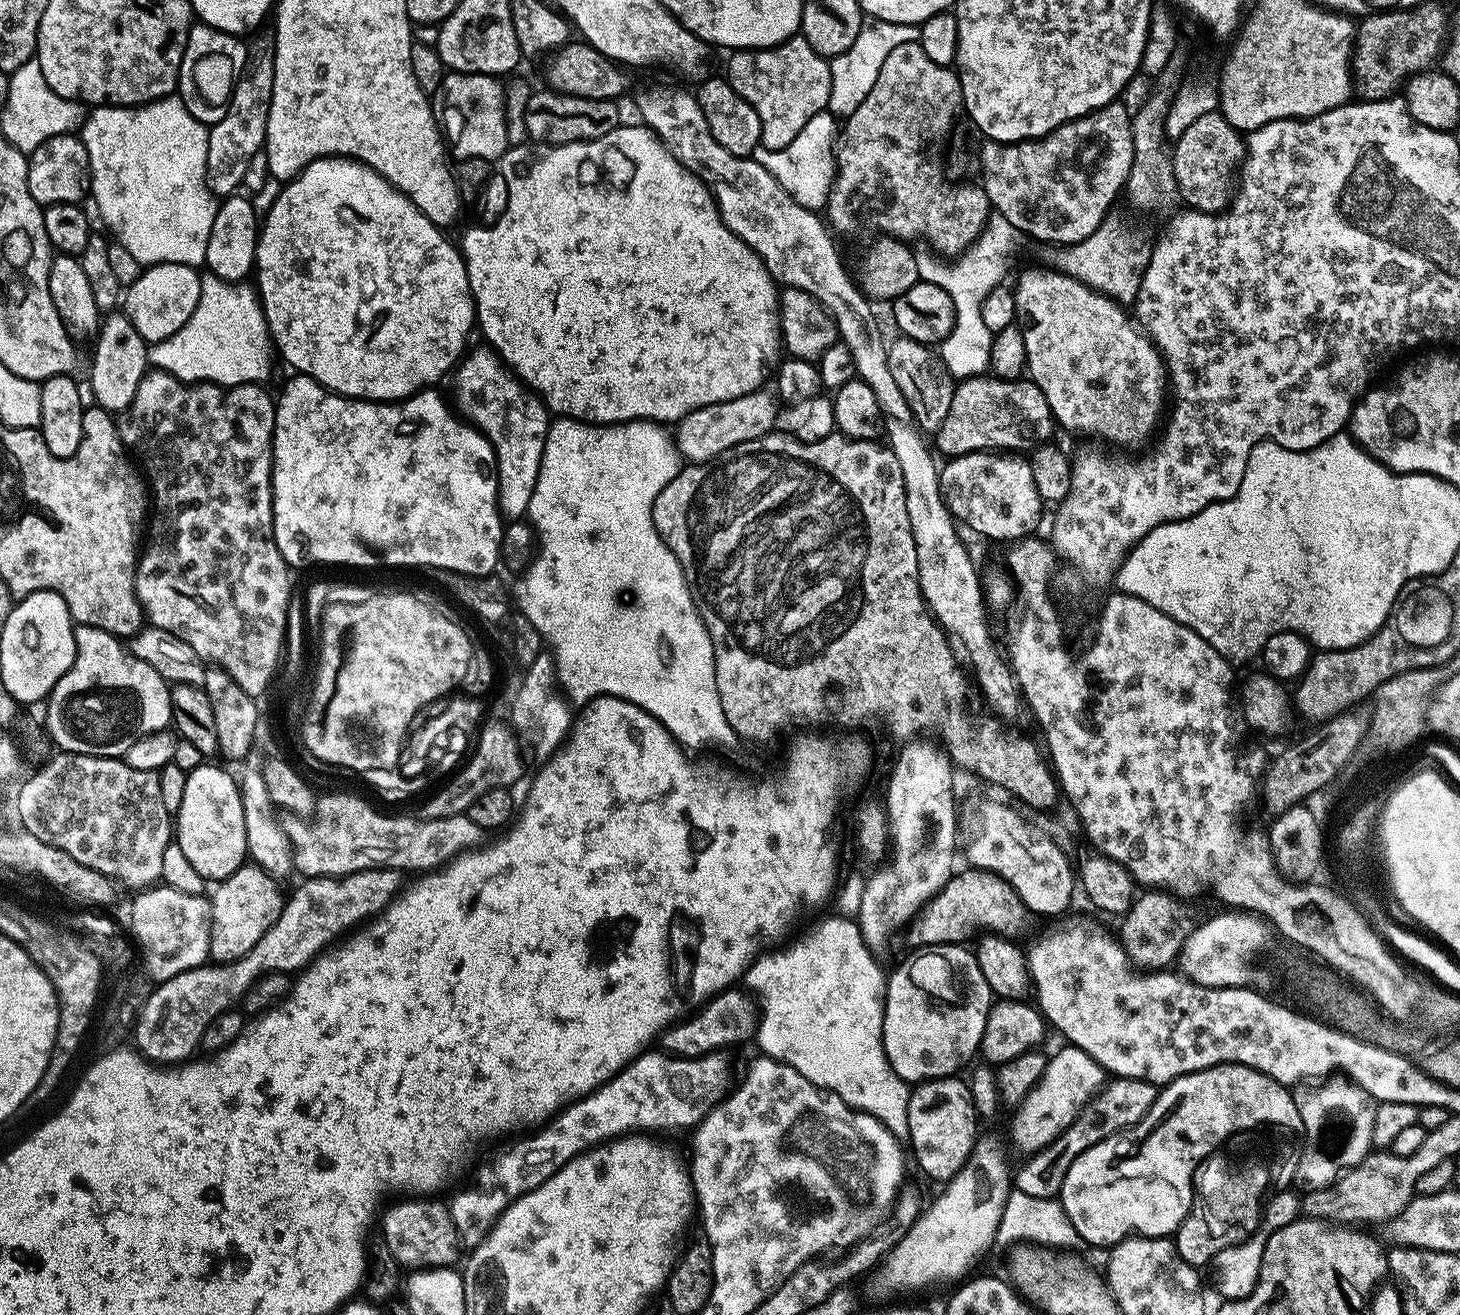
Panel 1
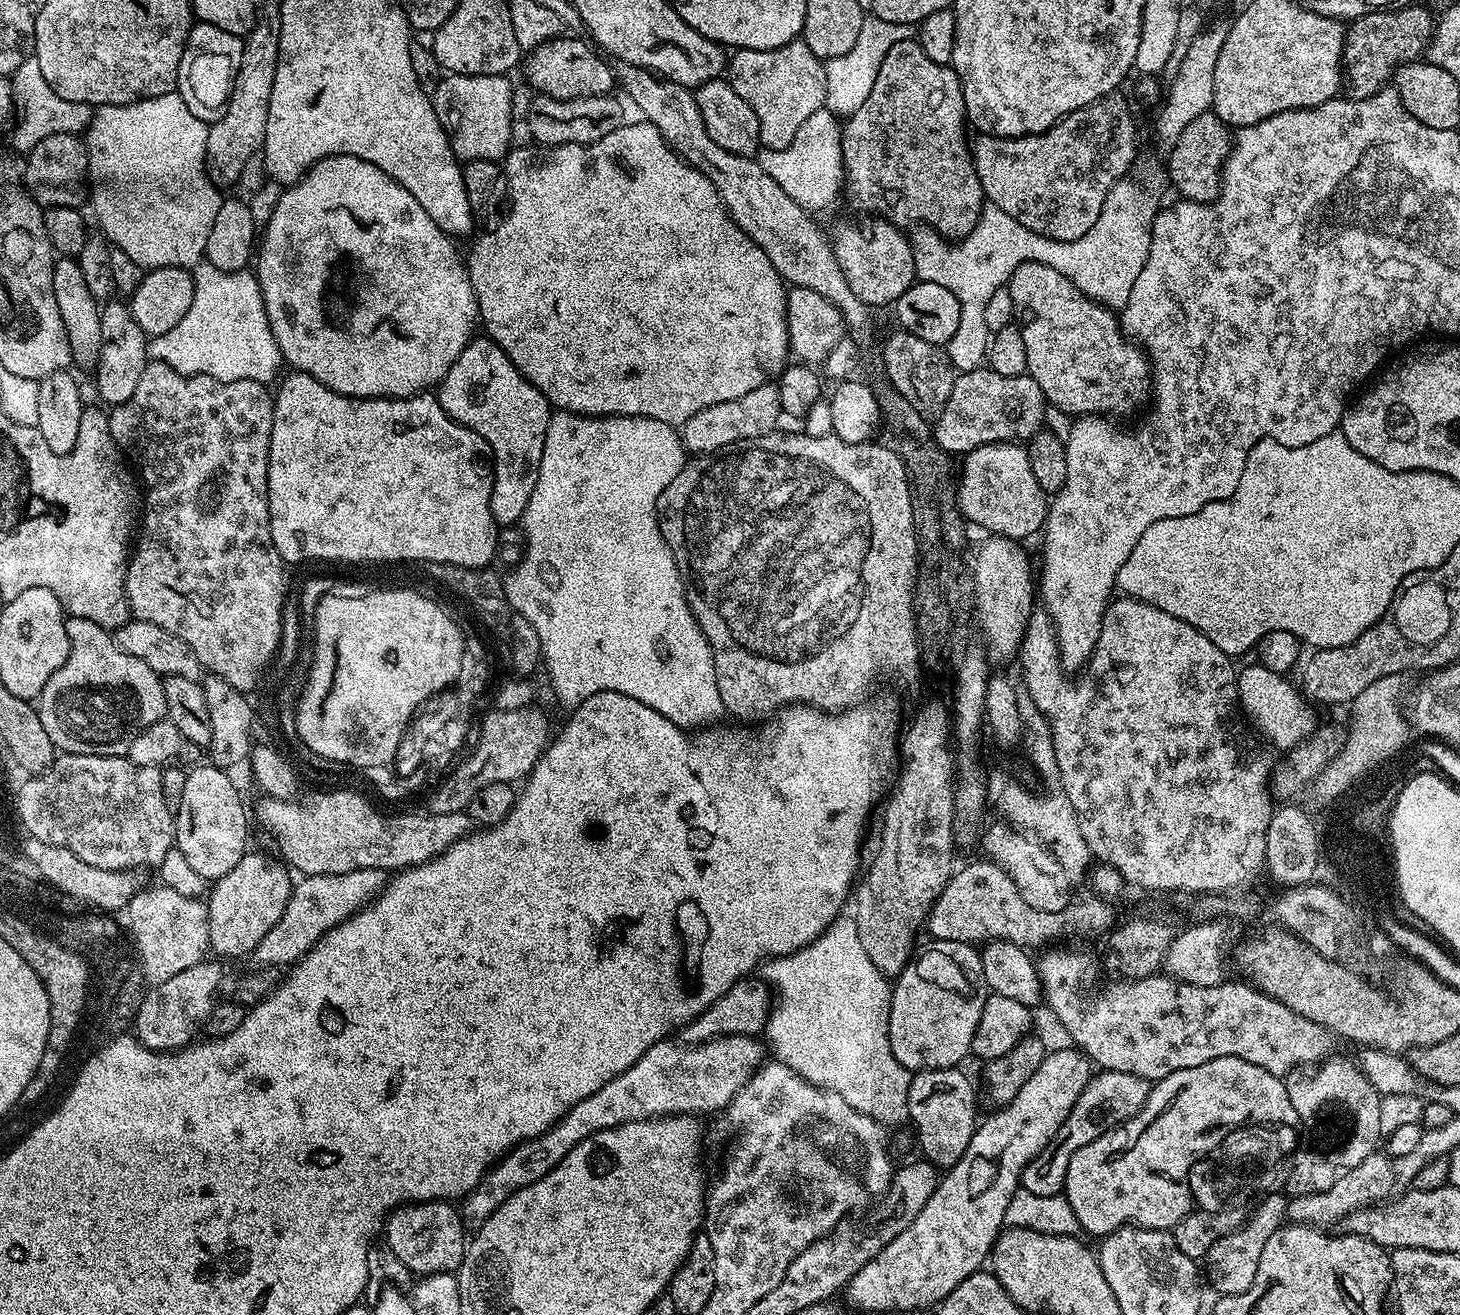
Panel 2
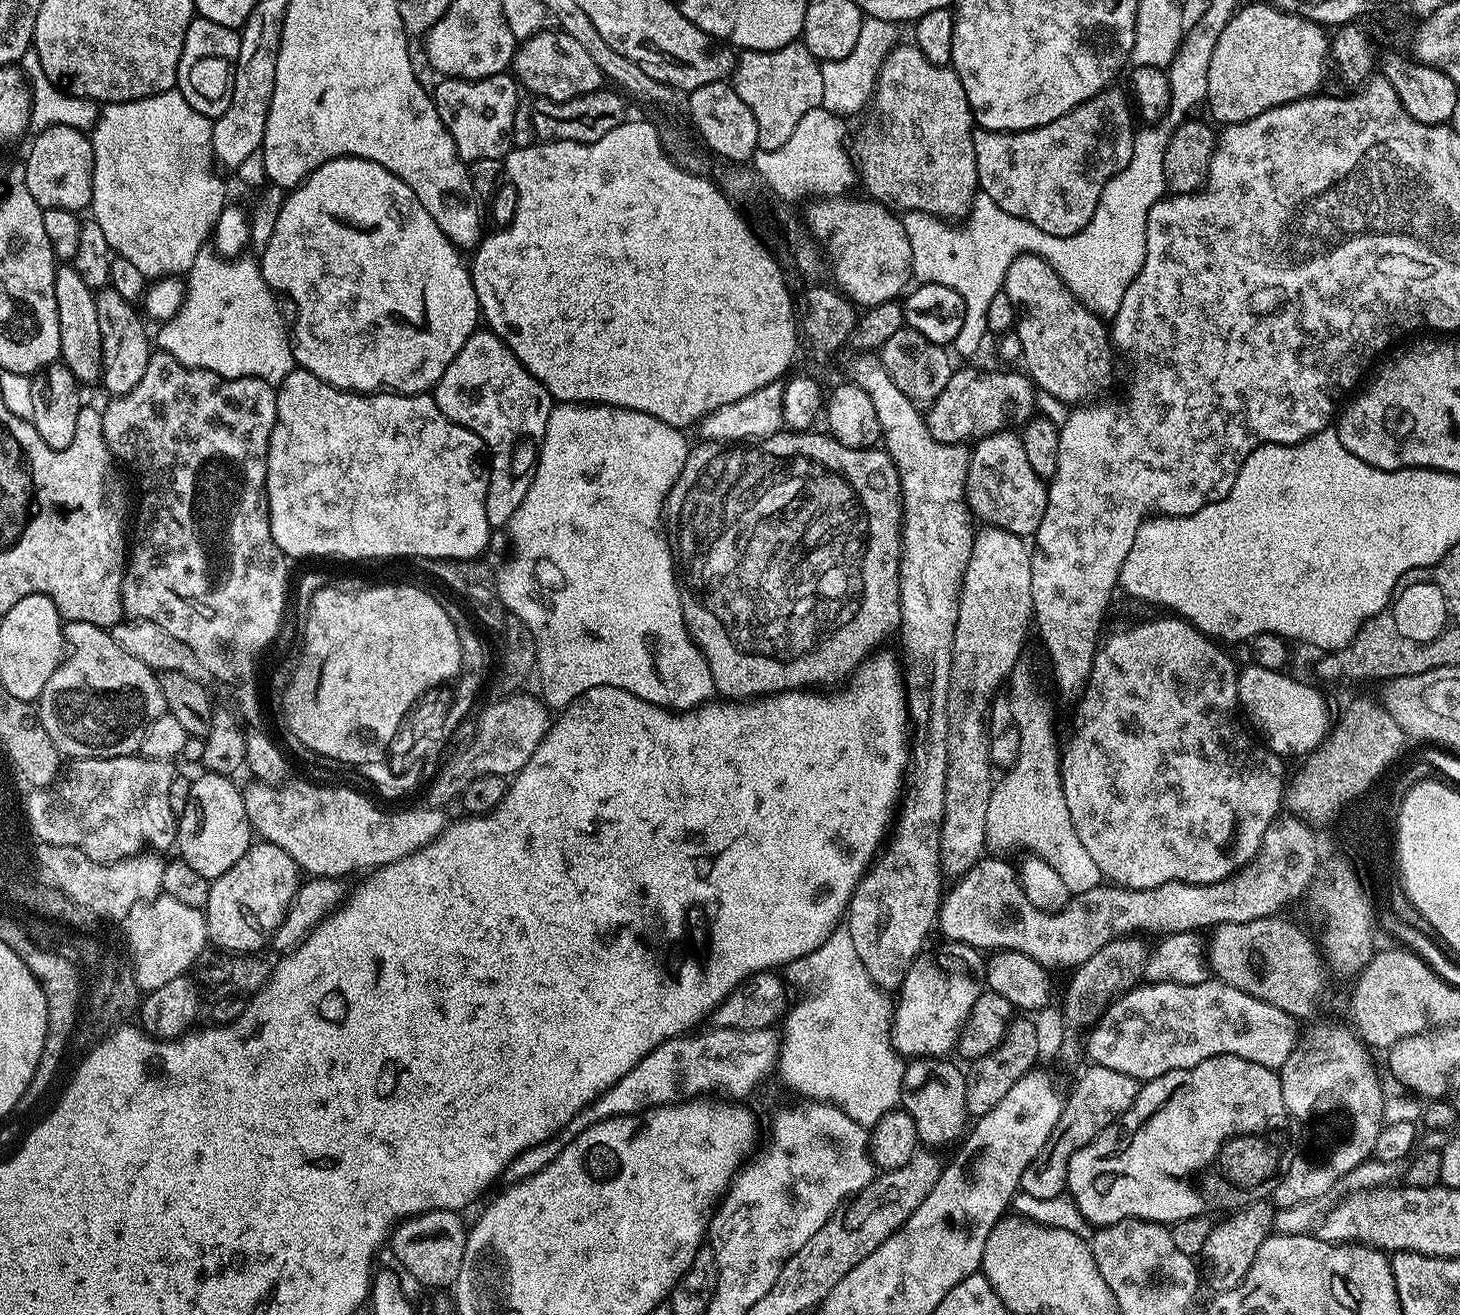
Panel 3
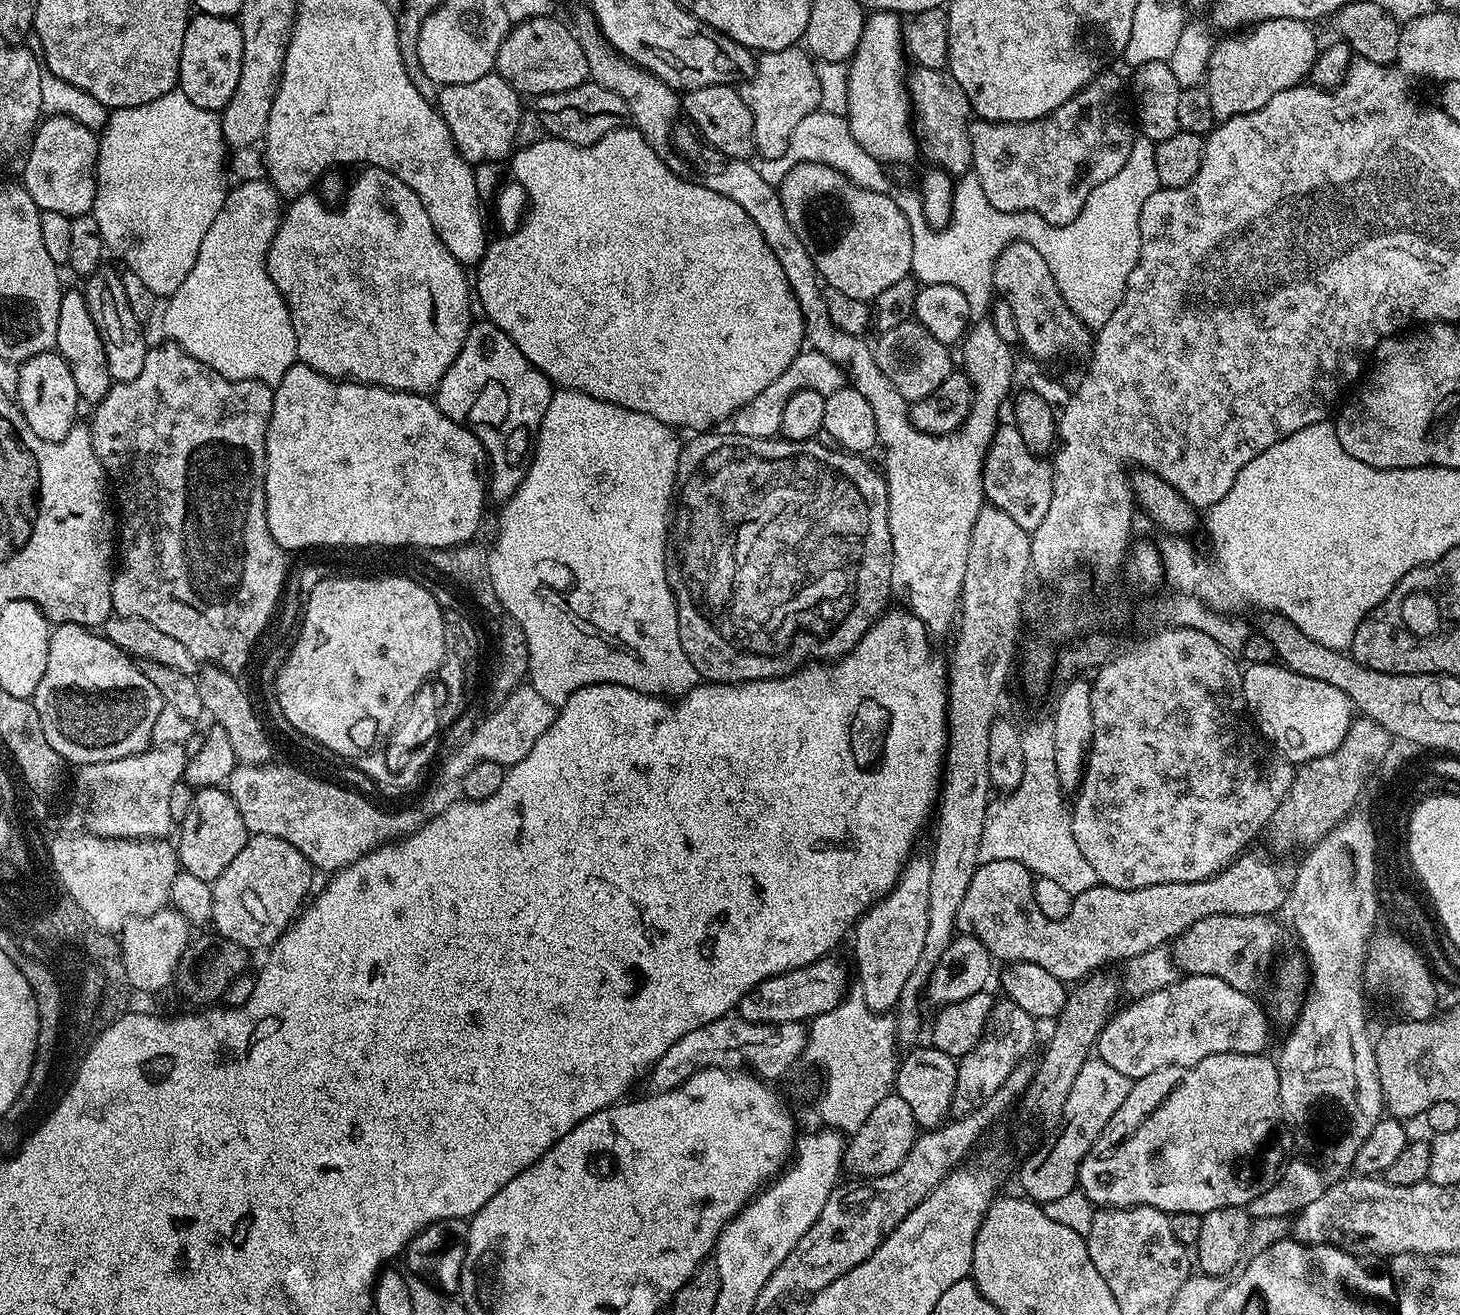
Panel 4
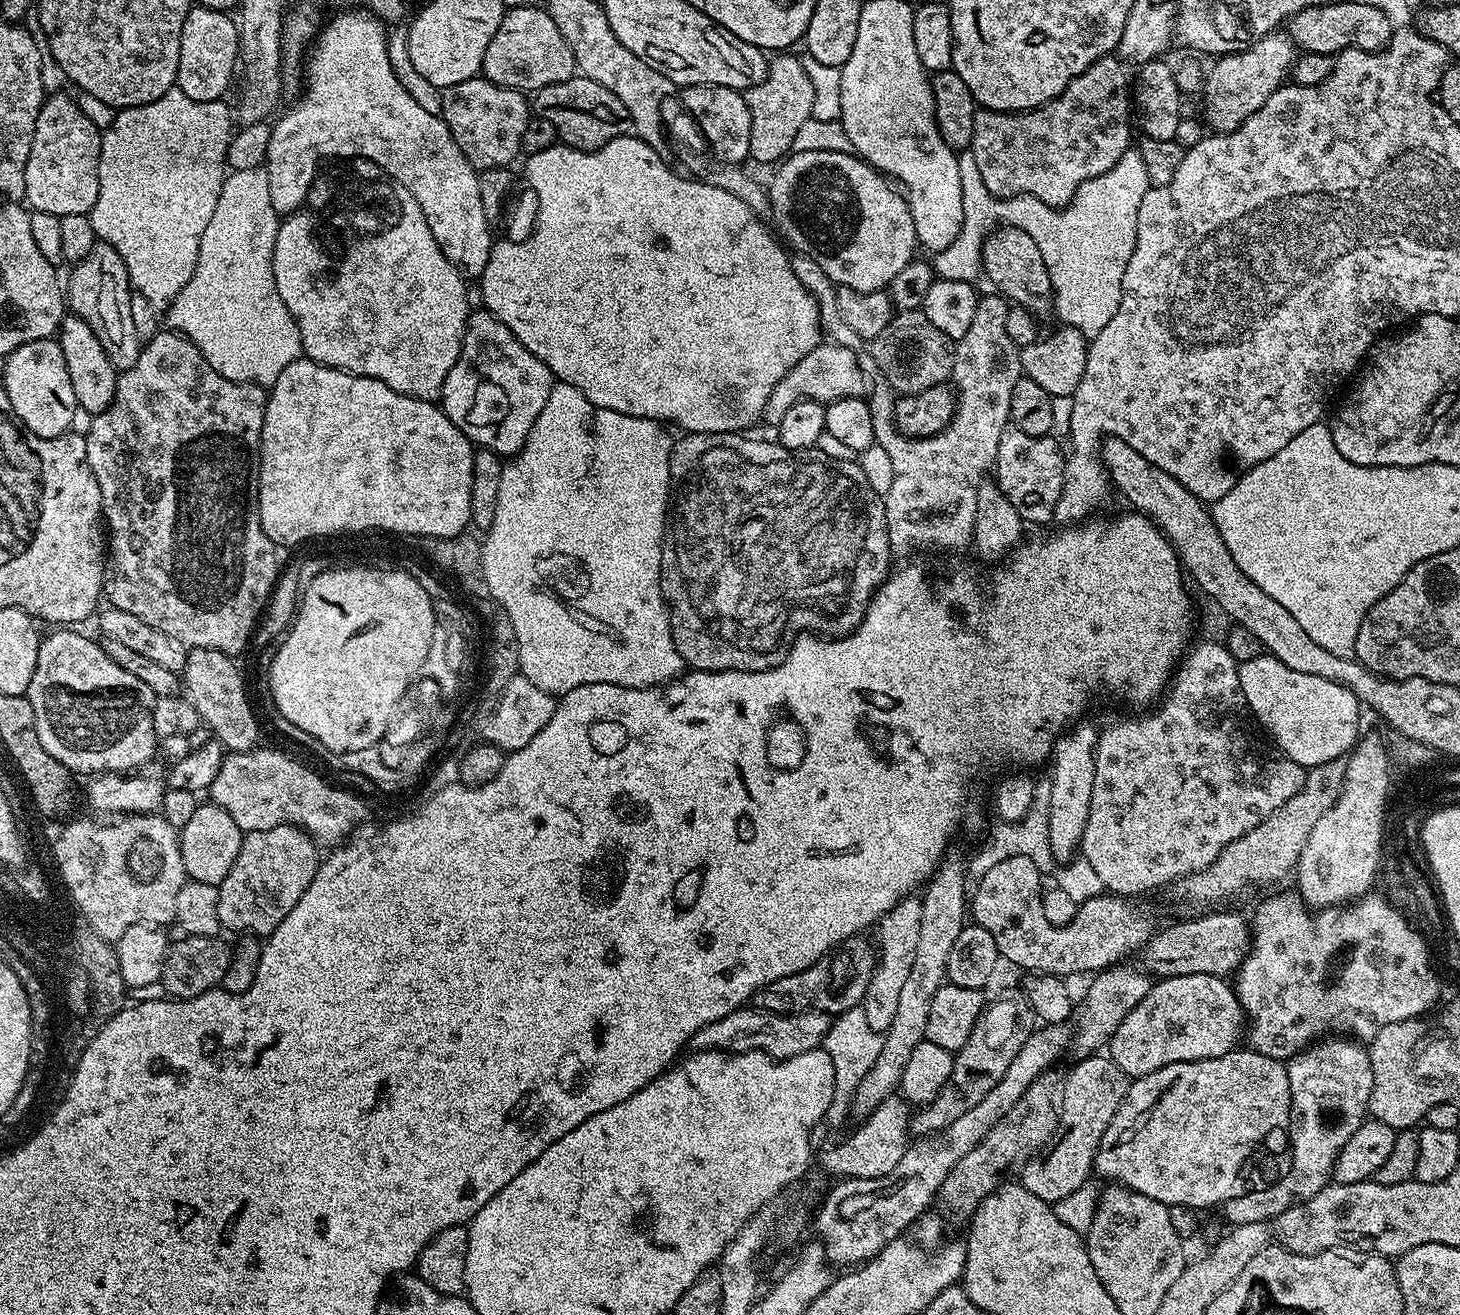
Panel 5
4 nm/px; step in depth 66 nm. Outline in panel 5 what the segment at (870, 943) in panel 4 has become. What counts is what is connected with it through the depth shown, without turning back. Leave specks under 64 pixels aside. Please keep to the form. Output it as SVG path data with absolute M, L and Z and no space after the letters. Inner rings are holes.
M914 896L905 897L895 905L874 926L876 944L879 947L876 963L873 967L870 982L867 983L866 994L860 1007L870 1028L878 1033L887 1032L898 1010L899 995L902 994L903 983L910 975L914 966L915 947L918 946L919 931L921 930L921 901Z

